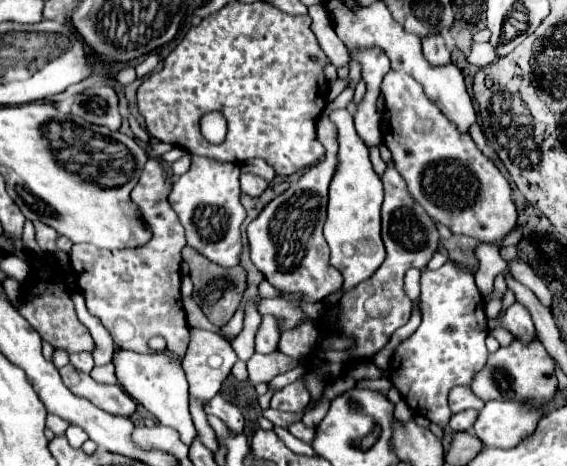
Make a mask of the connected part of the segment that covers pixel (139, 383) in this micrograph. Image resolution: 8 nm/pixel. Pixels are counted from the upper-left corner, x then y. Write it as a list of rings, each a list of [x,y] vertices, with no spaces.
[[[119,349],[119,353],[113,355],[113,363],[119,385],[149,413],[153,413],[161,425],[173,427],[185,445],[191,445],[197,437],[197,431],[193,427],[193,419],[189,417],[189,385],[181,369],[181,355],[169,349],[159,353],[135,353]]]

